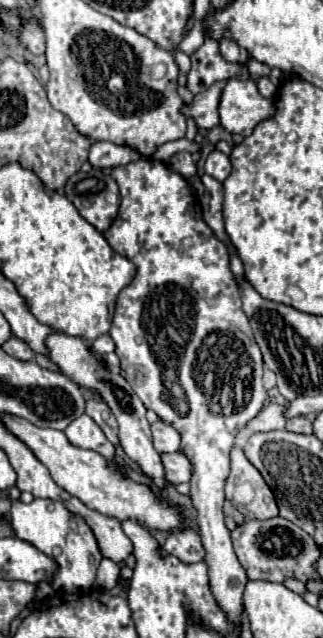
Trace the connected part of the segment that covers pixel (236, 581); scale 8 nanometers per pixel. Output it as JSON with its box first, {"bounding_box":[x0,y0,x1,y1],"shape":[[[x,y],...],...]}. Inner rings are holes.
{"bounding_box":[104,158,266,622],"shape":[[[140,158],[126,166],[118,166],[112,170],[112,176],[120,186],[122,204],[116,220],[104,232],[104,238],[118,254],[136,264],[136,276],[118,296],[110,336],[122,362],[124,380],[128,380],[146,408],[154,410],[162,422],[174,426],[182,436],[182,452],[194,466],[190,498],[198,510],[210,588],[220,608],[228,612],[234,622],[240,622],[242,592],[248,584],[248,576],[236,560],[230,530],[224,526],[222,504],[226,500],[224,484],[230,472],[230,450],[234,448],[236,434],[262,410],[266,400],[266,388],[262,384],[262,354],[254,338],[246,334],[250,324],[242,312],[240,288],[228,266],[228,250],[214,238],[212,230],[202,220],[202,208],[188,190],[184,176],[172,172],[168,164],[154,158]],[[168,368],[174,368],[176,374],[170,376]],[[164,378],[176,378],[180,390],[166,386]]]}

